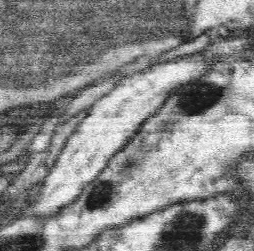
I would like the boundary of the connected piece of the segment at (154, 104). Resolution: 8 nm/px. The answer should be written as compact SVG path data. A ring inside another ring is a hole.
M203 50L189 56L170 58L163 63L156 62L142 72L124 76L108 94L94 101L84 118L76 124L61 148L54 168L45 177L43 193L35 200L35 208L28 210L27 215L52 215L65 203L76 200L78 194L103 173L112 158L128 146L140 127L166 106L172 94L196 82L224 61L226 57L222 51Z

